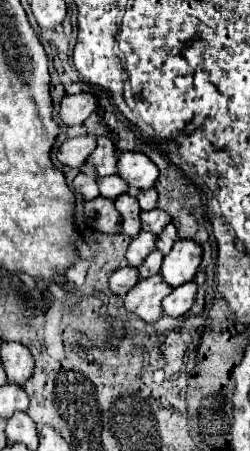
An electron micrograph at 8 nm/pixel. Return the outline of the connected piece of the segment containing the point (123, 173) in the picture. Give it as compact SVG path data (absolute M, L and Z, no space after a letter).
M122 152L118 158L118 176L124 178L130 188L152 188L158 174L158 166L142 152Z

